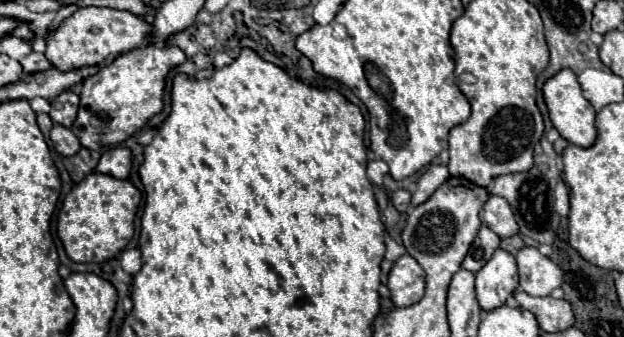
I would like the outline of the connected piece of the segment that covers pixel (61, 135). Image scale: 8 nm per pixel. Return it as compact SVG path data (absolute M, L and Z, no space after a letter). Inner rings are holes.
M55 124L55 126L51 128L49 138L51 138L55 150L57 150L59 154L63 154L63 156L73 156L73 154L77 154L77 150L81 148L77 136L75 136L69 128L59 126L59 124Z

